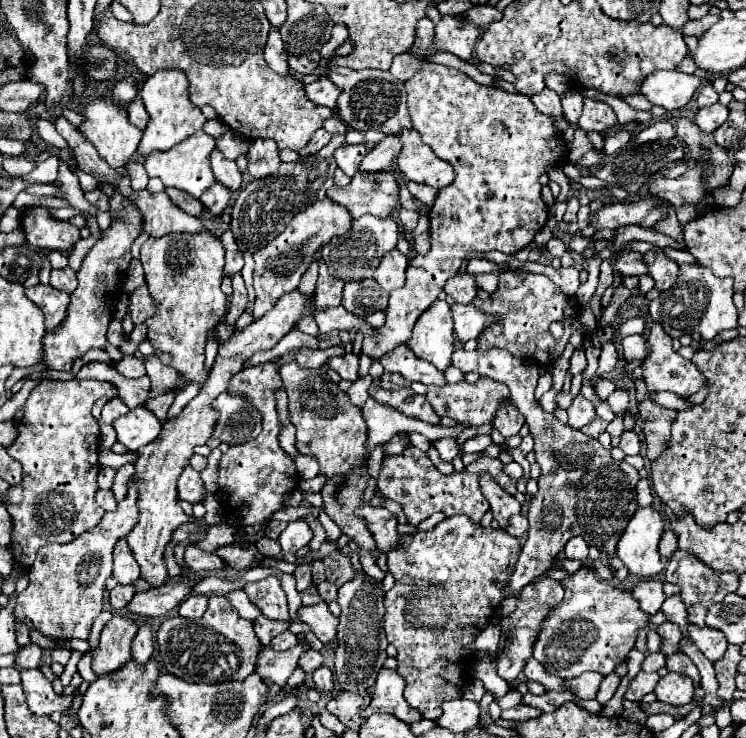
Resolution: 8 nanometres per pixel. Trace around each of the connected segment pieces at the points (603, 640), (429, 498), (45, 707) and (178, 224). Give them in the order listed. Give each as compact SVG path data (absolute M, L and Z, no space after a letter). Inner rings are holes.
M580 567L562 581L564 599L546 615L542 629L534 643L534 659L544 665L550 675L578 677L584 671L598 671L608 675L616 665L624 663L630 649L634 649L636 635L648 627L648 615L640 611L636 599L600 579L590 567Z
M410 447L402 455L394 455L382 461L382 471L378 477L378 491L384 493L384 497L402 505L402 511L410 525L418 525L422 519L426 519L428 515L436 511L442 511L446 517L464 513L472 517L472 521L480 521L480 517L488 511L488 501L484 501L484 495L478 485L478 477L482 471L490 473L506 493L512 493L512 495L516 493L516 481L502 473L502 463L498 459L480 457L478 461L470 463L462 473L442 475L436 467L430 465L426 455L418 451L416 447Z
M22 669L22 687L32 713L50 715L54 711L64 711L72 705L72 695L56 695L50 681L40 673L40 669Z
M128 177L124 181L120 181L118 189L126 197L132 197L132 201L136 203L136 207L140 209L140 213L144 217L144 233L148 233L152 237L162 237L172 231L200 233L204 229L204 225L198 217L192 217L192 215L184 213L182 209L178 209L164 191L156 193L156 195L150 195L148 191L132 193Z

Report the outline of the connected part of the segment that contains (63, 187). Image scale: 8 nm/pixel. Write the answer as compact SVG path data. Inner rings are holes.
M60 163L60 173L58 173L58 179L54 183L48 183L48 185L30 185L30 187L26 187L26 193L30 193L30 195L58 197L58 199L68 201L72 207L82 209L84 213L86 211L94 211L96 213L96 209L82 197L82 189L80 189L78 177L66 167L66 163Z

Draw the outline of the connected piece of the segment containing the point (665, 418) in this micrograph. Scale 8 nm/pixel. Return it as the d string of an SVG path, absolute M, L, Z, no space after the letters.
M642 401L638 405L638 409L644 419L642 427L644 427L644 435L646 435L646 457L652 461L664 451L664 445L668 445L670 425L672 425L676 411L654 405L652 401Z

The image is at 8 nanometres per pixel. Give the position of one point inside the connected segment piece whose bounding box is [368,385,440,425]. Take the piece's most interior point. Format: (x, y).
(406, 401)

